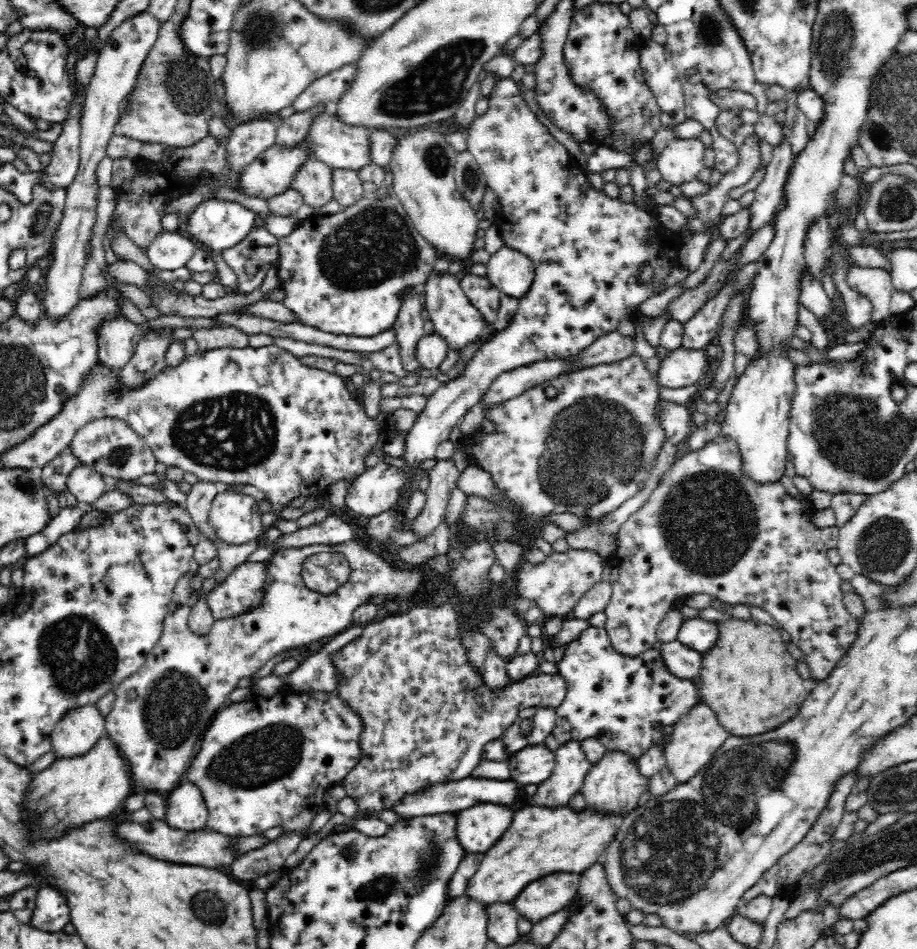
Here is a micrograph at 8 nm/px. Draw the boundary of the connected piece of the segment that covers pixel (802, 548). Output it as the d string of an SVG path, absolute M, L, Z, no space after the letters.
M718 437L714 442L710 442L710 444L706 444L704 448L698 451L690 451L686 452L686 454L682 454L676 462L674 462L674 465L668 472L664 474L664 477L660 482L657 484L657 487L655 490L650 494L650 497L648 498L648 501L642 508L640 508L639 512L636 512L635 514L632 514L630 518L622 524L620 527L620 530L618 531L618 538L617 538L617 543L618 548L616 548L615 556L619 557L619 576L618 579L612 583L612 598L610 599L610 602L608 603L608 606L603 610L606 613L607 616L607 621L605 624L605 628L607 629L607 633L609 636L609 639L611 640L612 646L616 649L616 652L619 652L620 654L629 656L629 657L635 657L638 656L639 654L642 654L643 652L646 652L647 650L650 650L654 648L654 644L656 644L657 641L657 628L658 625L660 624L660 621L668 612L670 612L672 608L672 602L679 598L680 596L687 596L690 597L691 595L694 594L709 594L711 597L715 597L716 599L721 600L722 602L729 603L730 605L734 605L735 603L742 603L750 606L758 606L758 607L763 607L766 612L769 612L771 616L778 622L778 624L782 624L782 628L784 630L787 630L787 632L790 633L791 640L793 641L794 644L798 645L798 648L802 650L802 654L804 656L804 660L806 661L806 664L808 668L810 669L810 672L812 674L812 678L809 682L808 685L809 687L813 687L812 684L816 684L818 682L823 682L824 679L827 679L830 675L831 672L835 670L835 668L838 666L840 660L843 659L843 656L847 654L848 650L851 648L851 644L855 642L856 637L859 634L859 622L856 617L852 617L852 614L846 610L846 606L844 605L844 593L842 593L842 590L840 589L840 586L842 586L842 578L838 575L838 572L836 572L836 567L837 566L832 566L830 562L828 561L828 557L826 557L826 552L828 552L828 548L824 545L824 542L822 539L820 539L820 536L822 536L821 529L818 527L814 526L812 524L812 521L810 520L810 512L813 510L811 507L810 500L807 499L807 497L804 497L801 501L795 499L794 497L791 497L788 493L787 490L784 488L782 483L772 483L768 484L768 486L756 486L756 483L752 482L752 480L749 480L749 477L745 475L744 472L742 472L741 469L741 457L740 451L737 450L737 446L733 443L732 440L730 440L728 437Z

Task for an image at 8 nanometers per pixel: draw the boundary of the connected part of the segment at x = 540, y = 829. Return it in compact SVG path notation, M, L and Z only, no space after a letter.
M527 802L515 808L511 827L500 837L500 840L484 853L480 866L464 888L464 897L480 903L482 908L491 907L494 903L512 903L528 884L554 872L576 872L579 875L593 861L599 860L606 844L616 834L616 820L621 816L592 814L588 808L574 812L570 807L558 807L548 810L546 807L532 806Z

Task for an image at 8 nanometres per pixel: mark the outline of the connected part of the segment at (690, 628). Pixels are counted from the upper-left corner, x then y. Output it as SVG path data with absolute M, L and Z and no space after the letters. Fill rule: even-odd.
M697 616L682 623L677 639L690 648L705 653L718 645L720 635L722 635L720 623L708 622Z

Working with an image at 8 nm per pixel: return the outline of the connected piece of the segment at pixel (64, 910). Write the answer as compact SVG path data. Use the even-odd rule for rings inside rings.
M44 888L37 891L34 918L31 925L44 932L61 931L71 922L71 909L68 908L64 896L54 888Z

